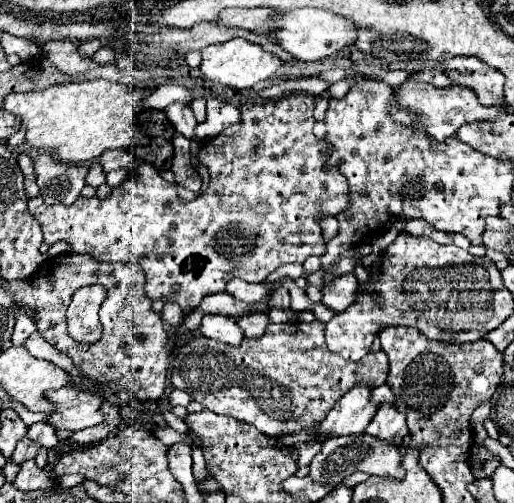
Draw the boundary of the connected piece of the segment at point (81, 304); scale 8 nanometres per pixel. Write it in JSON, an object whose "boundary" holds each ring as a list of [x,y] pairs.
{"boundary":[[[101,285],[81,287],[73,293],[71,305],[67,309],[69,335],[79,343],[95,343],[101,339],[99,307],[105,301],[107,291]]]}

